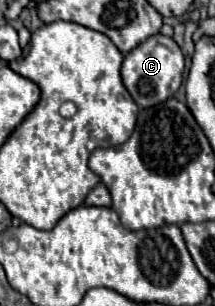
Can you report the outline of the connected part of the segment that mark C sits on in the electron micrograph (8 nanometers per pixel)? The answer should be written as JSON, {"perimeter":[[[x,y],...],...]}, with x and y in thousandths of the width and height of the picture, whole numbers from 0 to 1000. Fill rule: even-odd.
{"perimeter":[[[712,114],[684,134],[665,134],[637,160],[581,180],[572,219],[563,219],[563,252],[572,278],[609,304],[619,330],[656,350],[721,350],[740,337],[767,337],[777,324],[814,317],[823,291],[851,271],[851,225],[860,225],[860,193],[833,160],[833,147],[767,114]]]}

